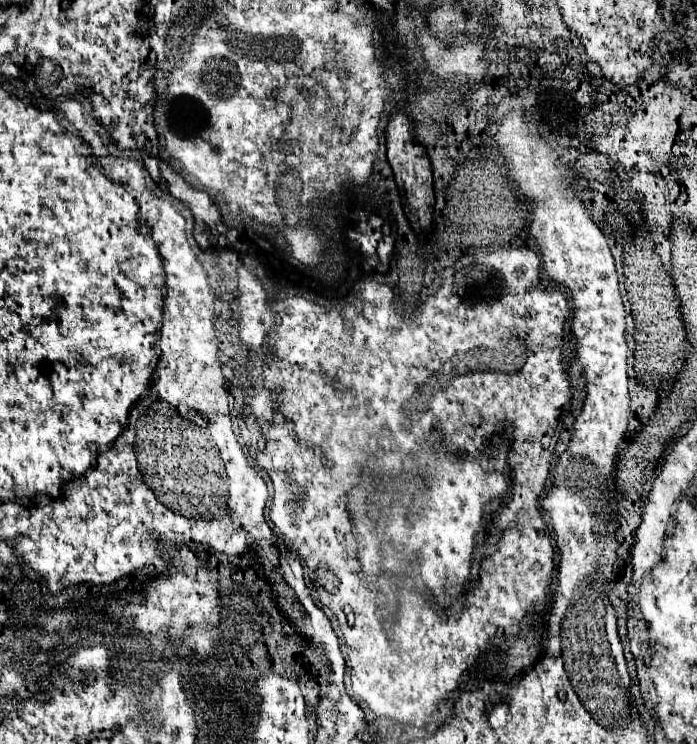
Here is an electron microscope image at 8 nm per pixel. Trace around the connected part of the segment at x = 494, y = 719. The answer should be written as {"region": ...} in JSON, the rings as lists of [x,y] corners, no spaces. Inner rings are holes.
{"region":[[[502,703],[497,704],[494,706],[492,712],[487,714],[489,724],[491,724],[493,728],[503,728],[503,724],[505,724],[507,718],[509,718],[509,710],[507,710],[507,706],[502,705]]]}

